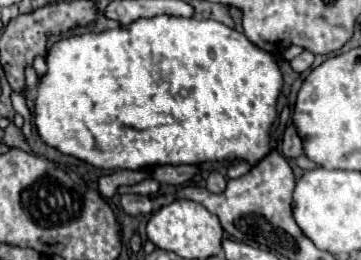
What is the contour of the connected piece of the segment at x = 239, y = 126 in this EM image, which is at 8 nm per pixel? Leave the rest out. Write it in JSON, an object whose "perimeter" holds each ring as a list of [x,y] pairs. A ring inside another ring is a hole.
{"perimeter":[[[183,16],[141,18],[129,26],[119,26],[115,30],[85,32],[81,36],[63,38],[51,46],[51,50],[45,56],[45,62],[47,62],[47,72],[37,82],[37,96],[35,96],[35,110],[33,110],[33,124],[37,128],[37,134],[47,146],[53,146],[63,154],[69,154],[83,162],[89,162],[95,168],[141,170],[147,166],[161,166],[161,164],[181,166],[181,164],[223,162],[227,158],[239,158],[253,166],[263,156],[267,156],[271,150],[271,126],[277,116],[275,104],[277,104],[277,98],[283,88],[283,76],[281,76],[281,70],[277,64],[277,56],[253,46],[253,42],[245,34],[241,34],[217,20],[183,18]]]}

